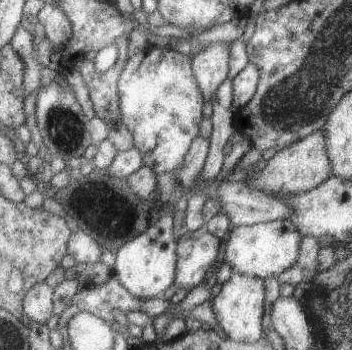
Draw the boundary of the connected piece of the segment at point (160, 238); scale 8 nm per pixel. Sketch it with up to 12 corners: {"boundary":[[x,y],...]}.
{"boundary":[[166,212],[120,248],[116,276],[143,299],[177,282],[179,239]]}

